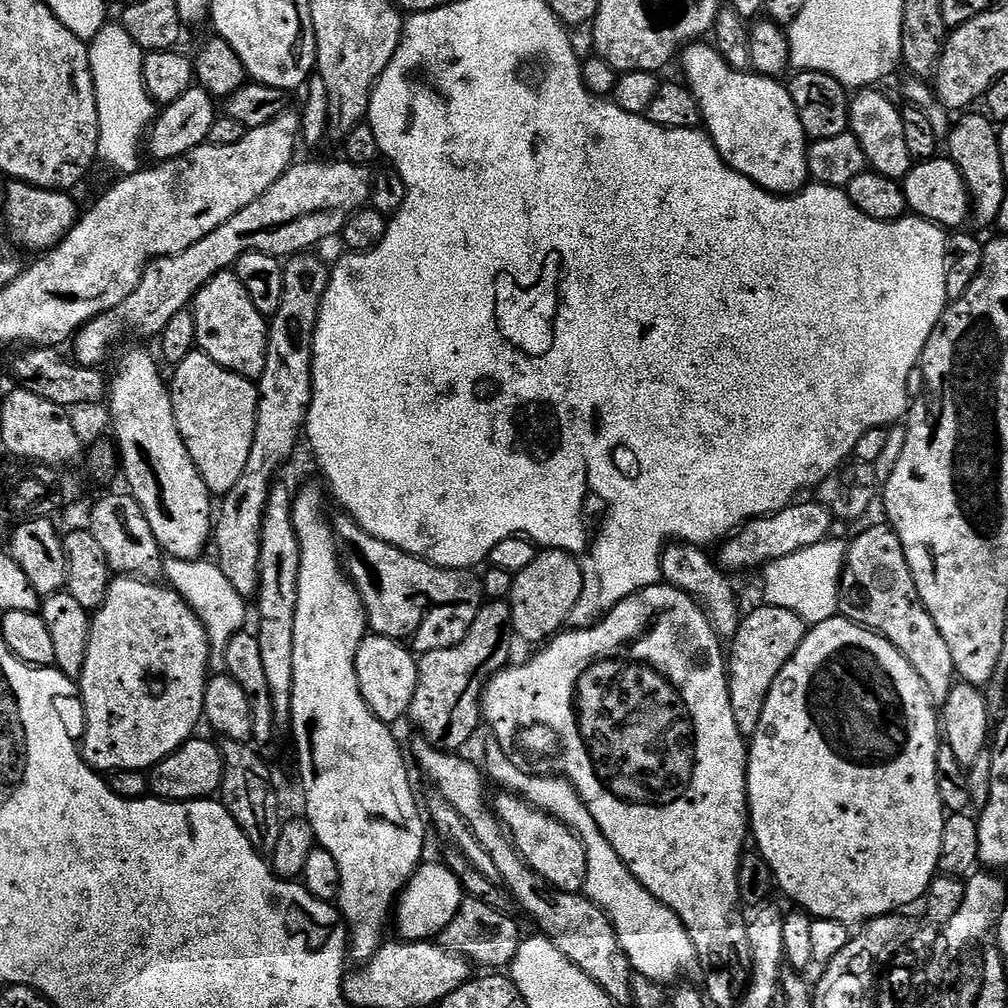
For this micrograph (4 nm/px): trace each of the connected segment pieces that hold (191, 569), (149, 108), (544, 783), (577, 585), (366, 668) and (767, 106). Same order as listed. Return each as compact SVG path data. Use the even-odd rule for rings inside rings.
M168 556L162 564L162 576L181 598L194 610L200 620L208 639L208 667L213 673L227 673L226 646L230 646L230 638L234 634L245 631L250 620L250 608L246 605L246 597L234 590L234 585L222 574L219 564L208 558L183 560Z
M120 22L106 25L96 37L94 36L88 44L88 57L94 78L94 94L98 102L98 130L100 131L98 156L101 161L105 160L114 171L118 172L117 174L130 176L142 168L140 163L142 141L147 137L148 129L151 128L153 120L158 115L158 105L146 90L146 82L142 74L146 53L138 46L138 42L134 42L134 38L130 38L130 34L126 34L123 23Z
M487 737L484 746L484 772L505 791L519 796L540 811L551 814L571 829L583 843L586 850L587 876L583 895L600 907L618 935L627 960L633 971L642 977L650 978L665 986L671 986L678 978L699 971L700 960L688 929L676 914L656 898L632 874L618 857L610 842L607 842L601 828L581 802L576 789L562 776L536 776L518 770L495 737Z
M557 548L537 551L534 562L526 570L511 577L512 630L517 637L535 646L543 645L568 624L570 610L582 594L582 570L576 557Z
M365 635L364 641L358 646L356 673L358 690L366 706L370 706L372 713L383 724L396 726L403 716L405 719L411 713L414 690L418 686L418 660L404 645L385 636Z
M697 42L689 44L679 53L678 65L684 71L682 76L683 83L688 85L689 90L694 94L694 98L698 102L700 107L700 119L703 127L706 129L708 137L714 142L714 146L718 150L718 154L729 164L731 168L738 174L742 174L746 178L750 178L757 184L758 187L764 188L767 192L773 194L795 194L805 187L809 183L810 177L808 175L808 146L809 141L806 139L804 134L804 127L802 122L798 118L798 110L794 106L794 98L792 97L791 91L787 87L784 88L780 85L779 79L762 76L759 74L753 74L751 71L745 70L745 72L739 72L736 68L731 68L727 64L725 57L721 53L717 52L715 47L708 42Z

